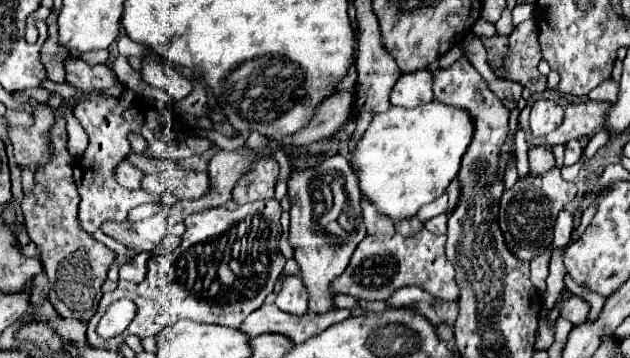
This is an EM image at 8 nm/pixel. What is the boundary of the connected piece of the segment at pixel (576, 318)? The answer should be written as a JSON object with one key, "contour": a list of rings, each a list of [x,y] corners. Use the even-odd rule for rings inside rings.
{"contour":[[[571,296],[565,302],[559,302],[561,306],[561,316],[567,318],[571,324],[581,324],[587,320],[589,314],[589,304],[577,296]]]}

